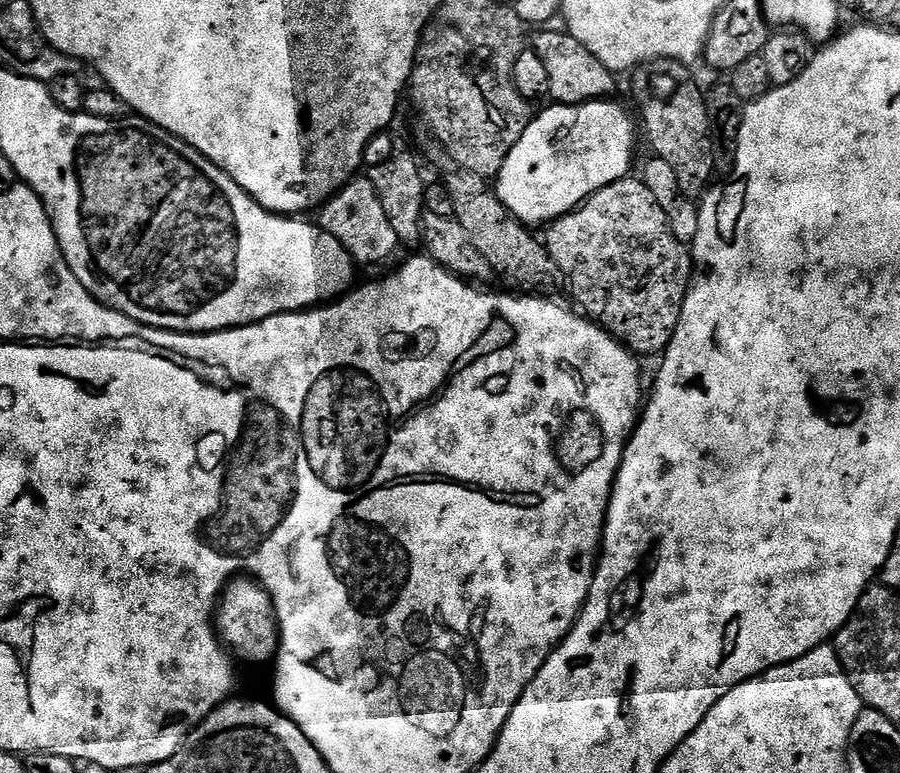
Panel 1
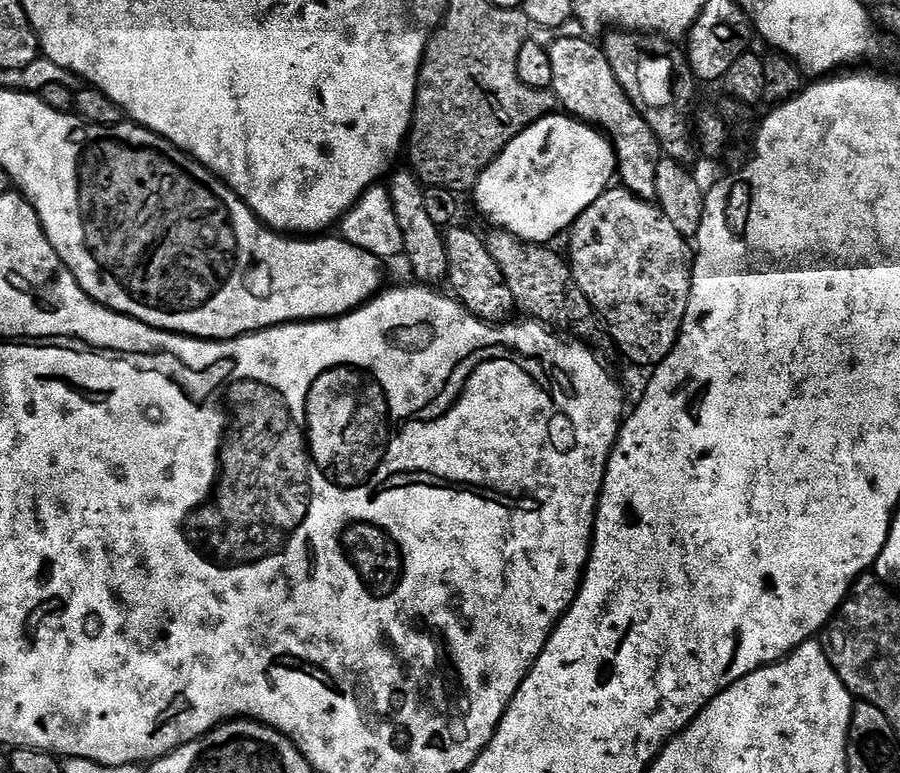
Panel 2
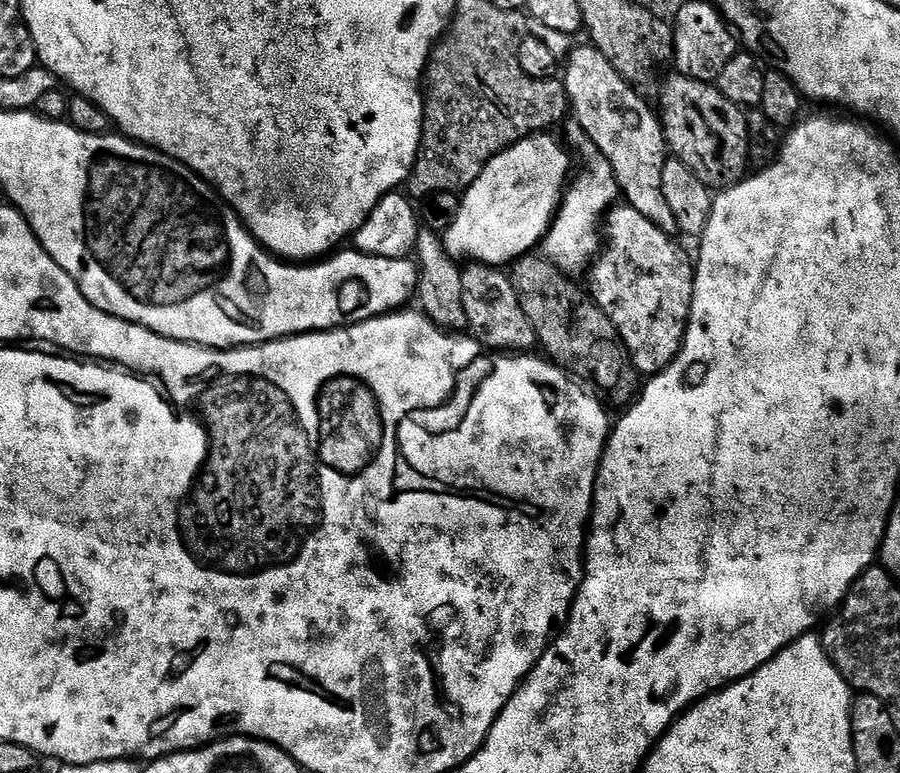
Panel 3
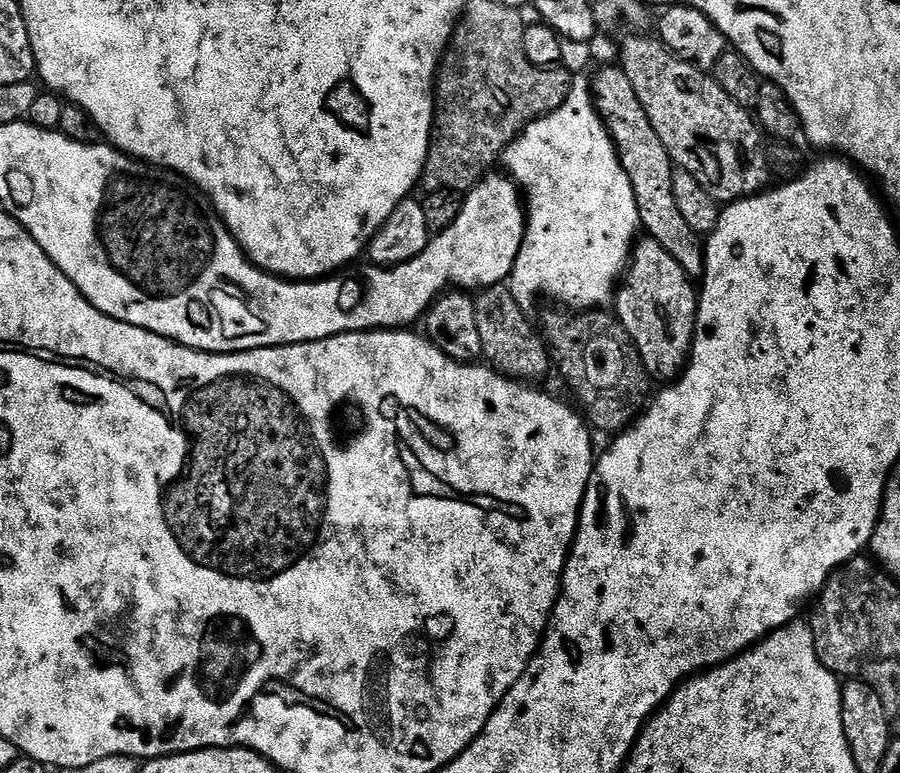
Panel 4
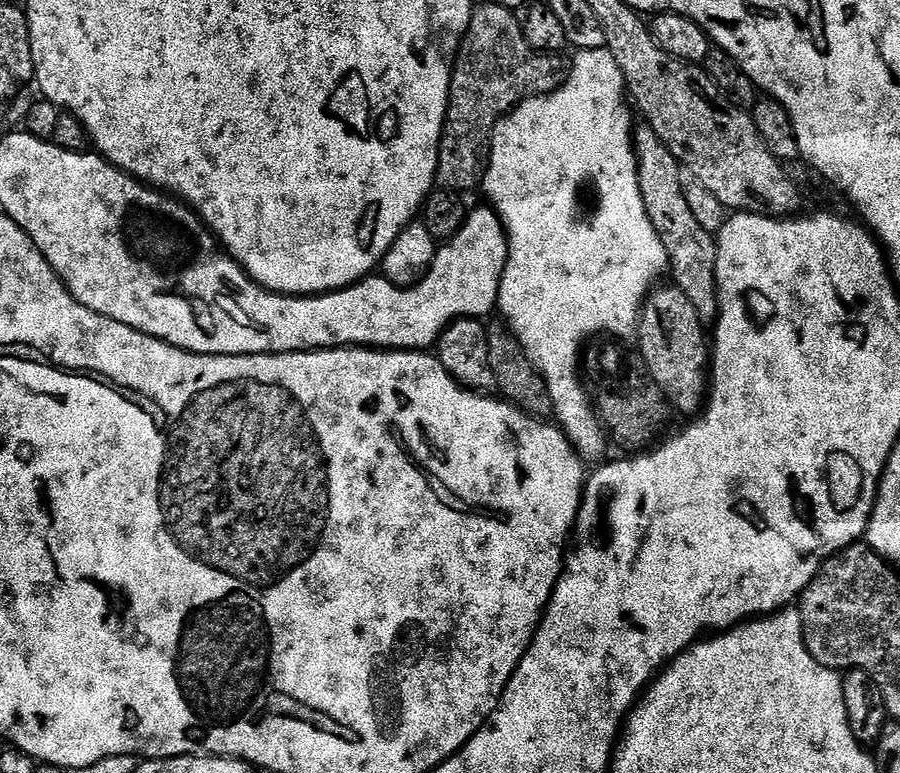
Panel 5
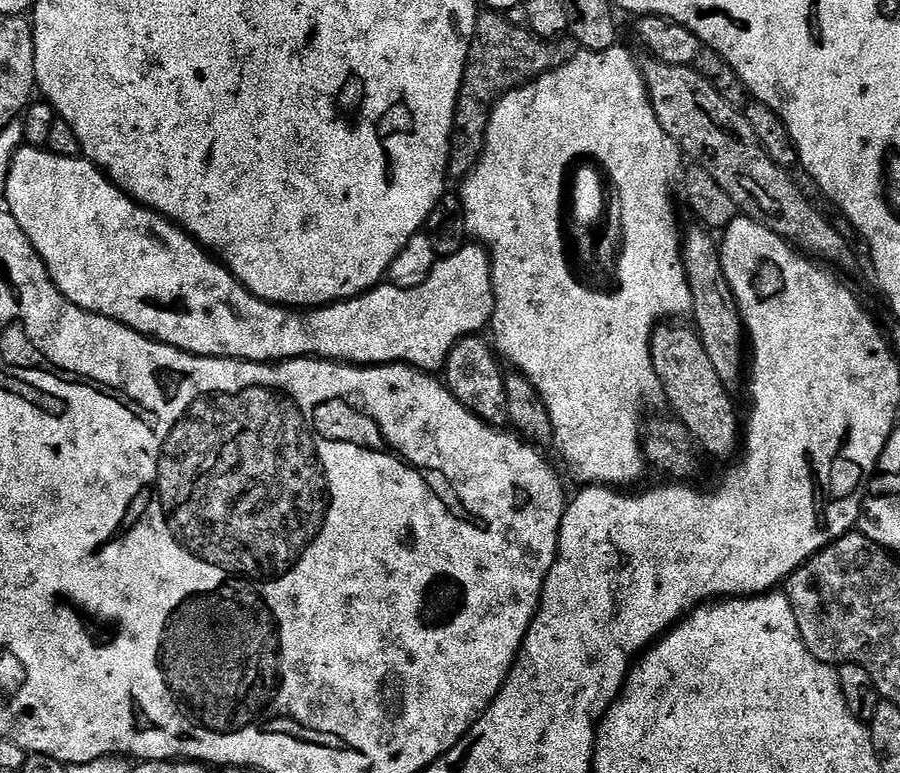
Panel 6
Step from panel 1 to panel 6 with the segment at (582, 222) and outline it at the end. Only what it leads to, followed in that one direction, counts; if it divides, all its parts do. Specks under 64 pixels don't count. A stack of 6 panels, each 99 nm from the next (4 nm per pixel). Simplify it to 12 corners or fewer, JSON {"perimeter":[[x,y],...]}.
{"perimeter":[[661,322],[652,361],[675,419],[712,456],[742,440],[695,327]]}

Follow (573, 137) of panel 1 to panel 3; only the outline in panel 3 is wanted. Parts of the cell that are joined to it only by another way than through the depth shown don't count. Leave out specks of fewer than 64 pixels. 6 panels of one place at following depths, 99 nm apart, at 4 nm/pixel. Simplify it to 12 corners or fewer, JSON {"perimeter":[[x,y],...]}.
{"perimeter":[[552,137],[485,164],[443,233],[457,262],[543,241],[572,160]]}

